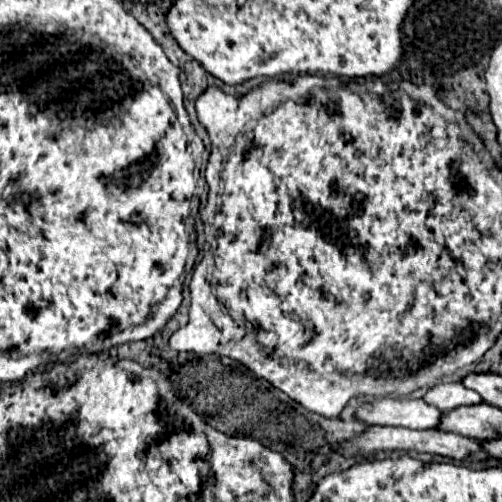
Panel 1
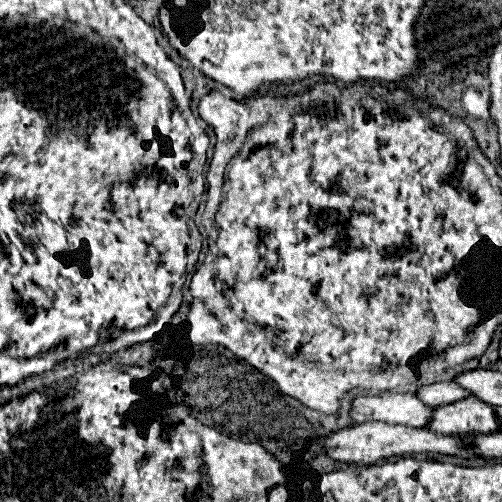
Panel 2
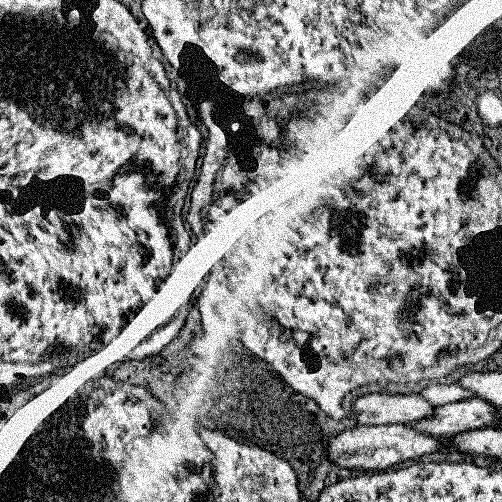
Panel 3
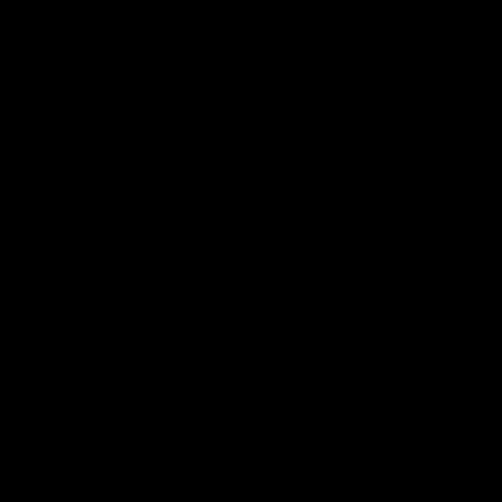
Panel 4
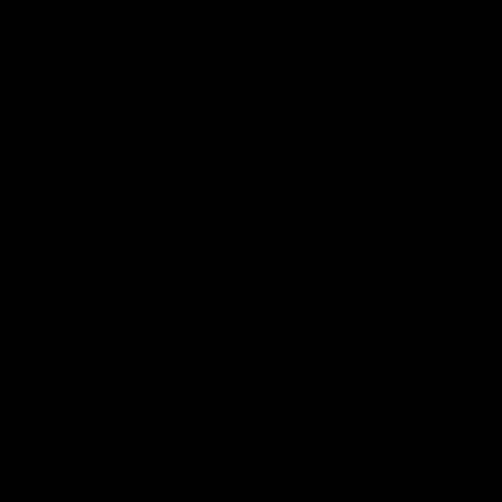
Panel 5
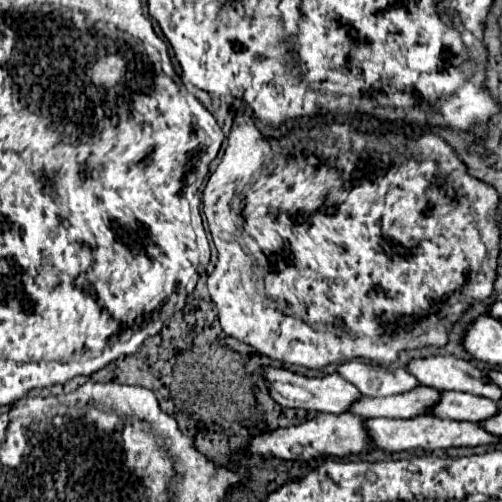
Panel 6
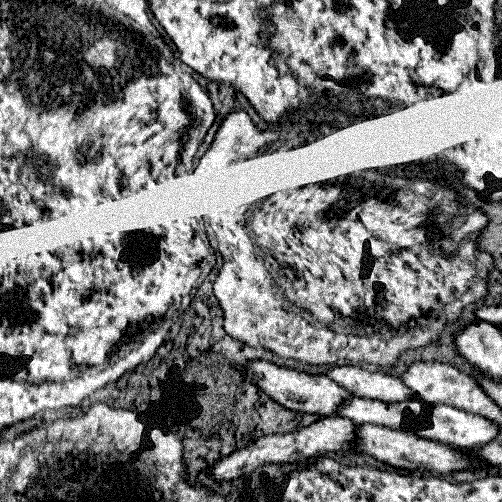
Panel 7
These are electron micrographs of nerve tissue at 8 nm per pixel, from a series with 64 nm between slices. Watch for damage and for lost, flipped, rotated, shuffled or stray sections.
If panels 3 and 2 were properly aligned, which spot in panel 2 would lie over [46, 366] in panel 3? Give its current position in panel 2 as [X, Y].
[53, 363]

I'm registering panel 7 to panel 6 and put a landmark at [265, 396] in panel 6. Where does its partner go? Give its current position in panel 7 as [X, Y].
[267, 403]

